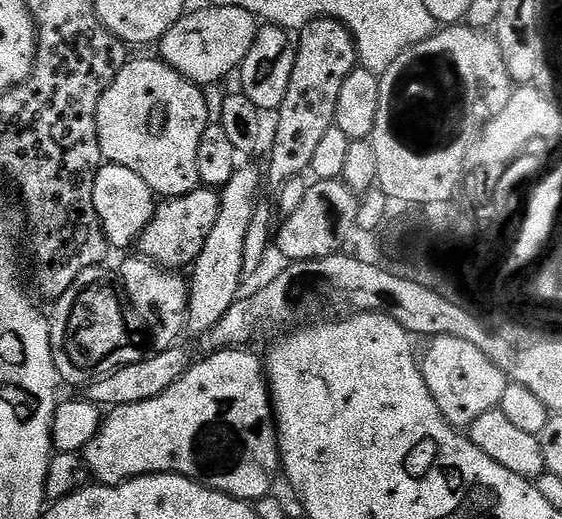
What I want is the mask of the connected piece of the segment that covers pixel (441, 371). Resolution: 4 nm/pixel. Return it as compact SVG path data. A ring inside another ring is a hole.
M452 335L436 336L431 343L426 357L421 361L423 380L451 427L470 428L480 417L502 404L509 380L475 345Z

